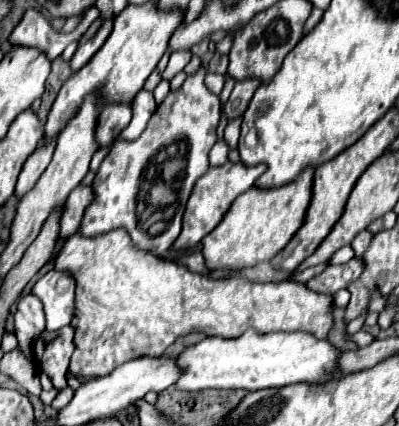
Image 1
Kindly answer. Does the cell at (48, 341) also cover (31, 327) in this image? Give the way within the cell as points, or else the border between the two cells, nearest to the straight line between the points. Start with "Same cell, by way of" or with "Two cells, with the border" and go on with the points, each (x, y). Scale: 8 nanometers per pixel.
Two cells, with the border (33, 360), (32, 349), (34, 342), (38, 339), (40, 332), (43, 332), (45, 329)

